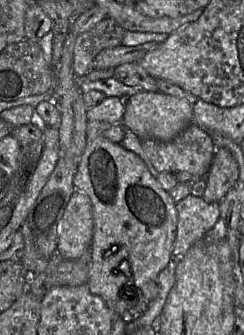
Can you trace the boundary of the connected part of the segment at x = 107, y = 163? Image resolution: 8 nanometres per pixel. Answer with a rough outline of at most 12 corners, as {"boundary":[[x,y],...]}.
{"boundary":[[87,142],[86,285],[116,313],[169,263],[176,203],[137,154]]}

